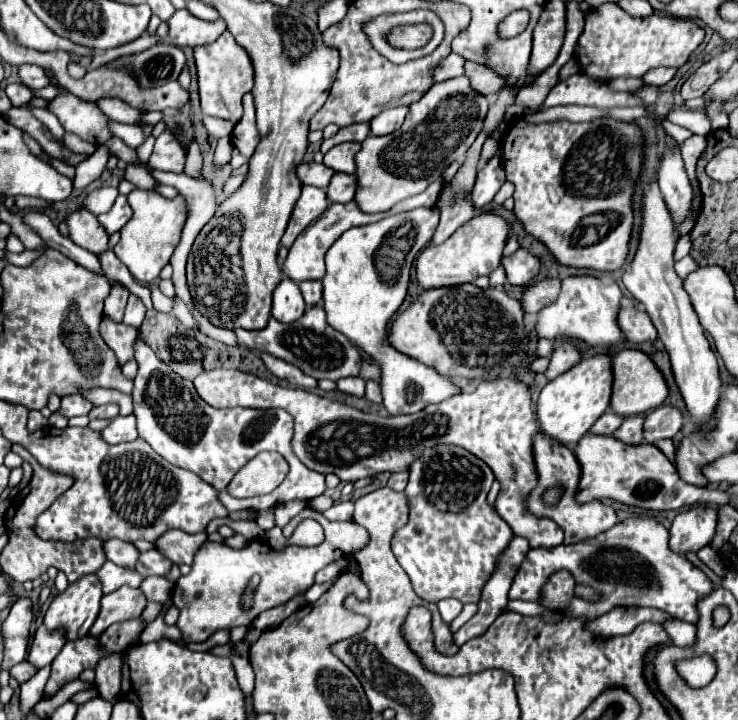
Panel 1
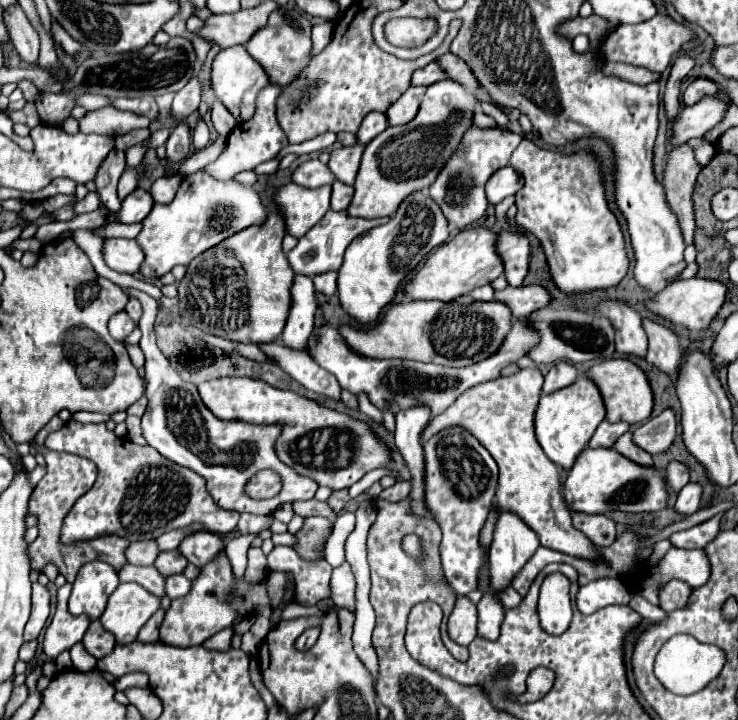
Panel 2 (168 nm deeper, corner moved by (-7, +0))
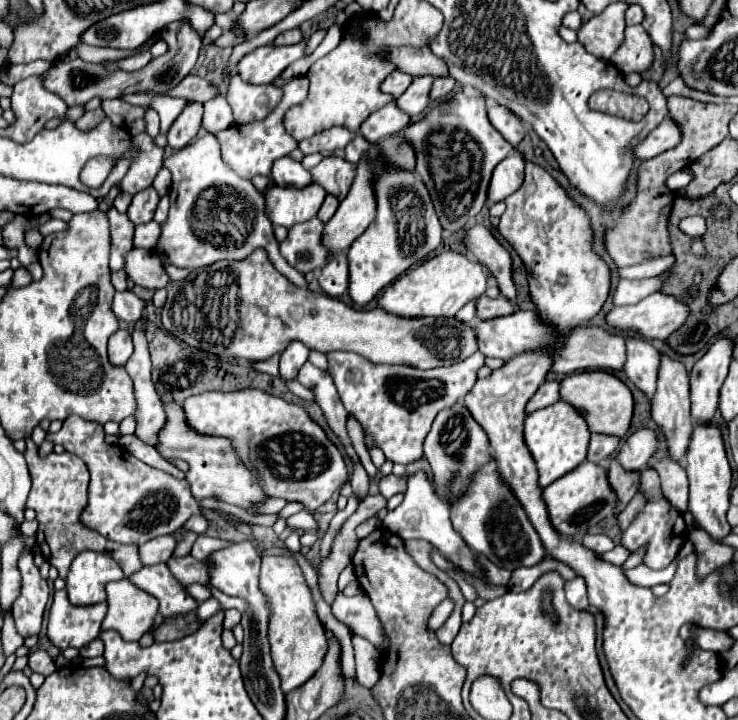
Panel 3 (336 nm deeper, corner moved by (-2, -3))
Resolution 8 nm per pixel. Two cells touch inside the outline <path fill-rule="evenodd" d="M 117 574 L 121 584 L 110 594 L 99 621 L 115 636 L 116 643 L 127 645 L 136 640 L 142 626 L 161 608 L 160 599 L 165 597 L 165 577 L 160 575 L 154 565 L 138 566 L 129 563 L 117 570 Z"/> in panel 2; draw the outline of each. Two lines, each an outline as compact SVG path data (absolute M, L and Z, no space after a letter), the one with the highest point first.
M129 564L117 570L120 583L136 583L148 592L162 599L165 597L165 577L154 565L138 566Z
M121 583L110 594L106 608L100 615L99 621L109 633L115 636L116 643L127 645L136 640L136 636L140 633L142 626L161 608L160 602L161 600L158 596L154 596L140 584Z

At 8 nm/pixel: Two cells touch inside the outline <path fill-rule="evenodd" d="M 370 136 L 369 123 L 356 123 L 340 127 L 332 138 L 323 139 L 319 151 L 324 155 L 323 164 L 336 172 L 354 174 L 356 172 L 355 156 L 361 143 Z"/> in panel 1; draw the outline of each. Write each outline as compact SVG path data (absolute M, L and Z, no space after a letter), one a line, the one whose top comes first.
M356 123L353 125L340 127L340 130L332 138L323 139L320 142L321 145L319 151L325 155L333 146L345 142L358 142L363 143L365 138L370 136L370 124L369 123Z
M345 142L330 148L324 155L323 164L333 168L336 172L354 174L356 172L355 156L359 152L361 143Z

